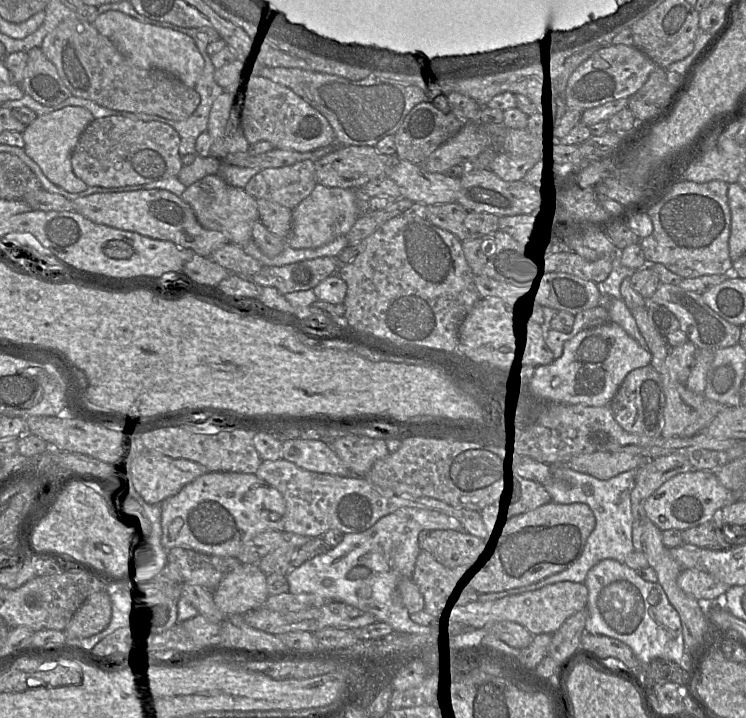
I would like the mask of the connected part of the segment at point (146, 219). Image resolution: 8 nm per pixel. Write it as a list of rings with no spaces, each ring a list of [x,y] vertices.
[[[167,190],[94,193],[79,197],[73,203],[74,211],[96,224],[136,232],[153,239],[171,241],[203,257],[210,257],[215,250],[229,243],[221,232],[202,227],[191,207]]]

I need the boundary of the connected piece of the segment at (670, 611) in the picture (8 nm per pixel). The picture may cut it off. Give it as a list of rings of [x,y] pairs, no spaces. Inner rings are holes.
[[[604,559],[589,570],[584,584],[588,589],[586,607],[588,616],[585,632],[622,641],[632,649],[642,665],[647,665],[656,658],[681,663],[684,654],[681,619],[658,582],[652,583],[643,580],[636,570],[631,569],[625,563],[614,559]]]

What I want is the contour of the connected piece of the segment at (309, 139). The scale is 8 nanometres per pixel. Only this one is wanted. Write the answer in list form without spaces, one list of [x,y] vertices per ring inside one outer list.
[[[251,79],[235,89],[234,99],[251,146],[267,141],[274,149],[310,152],[335,143],[334,132],[327,119],[281,84],[269,79]]]

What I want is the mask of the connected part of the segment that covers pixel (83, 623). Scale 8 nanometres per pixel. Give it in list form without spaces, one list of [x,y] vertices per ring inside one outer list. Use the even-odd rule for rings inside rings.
[[[106,591],[91,594],[63,630],[67,639],[88,638],[103,631],[111,621],[112,605]]]

